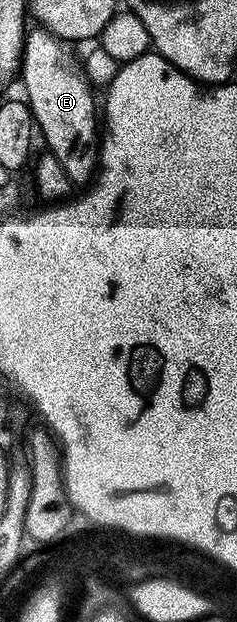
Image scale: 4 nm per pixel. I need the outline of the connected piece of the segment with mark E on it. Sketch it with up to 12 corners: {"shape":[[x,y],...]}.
{"shape":[[47,29],[21,78],[46,152],[72,186],[97,172],[93,86]]}

